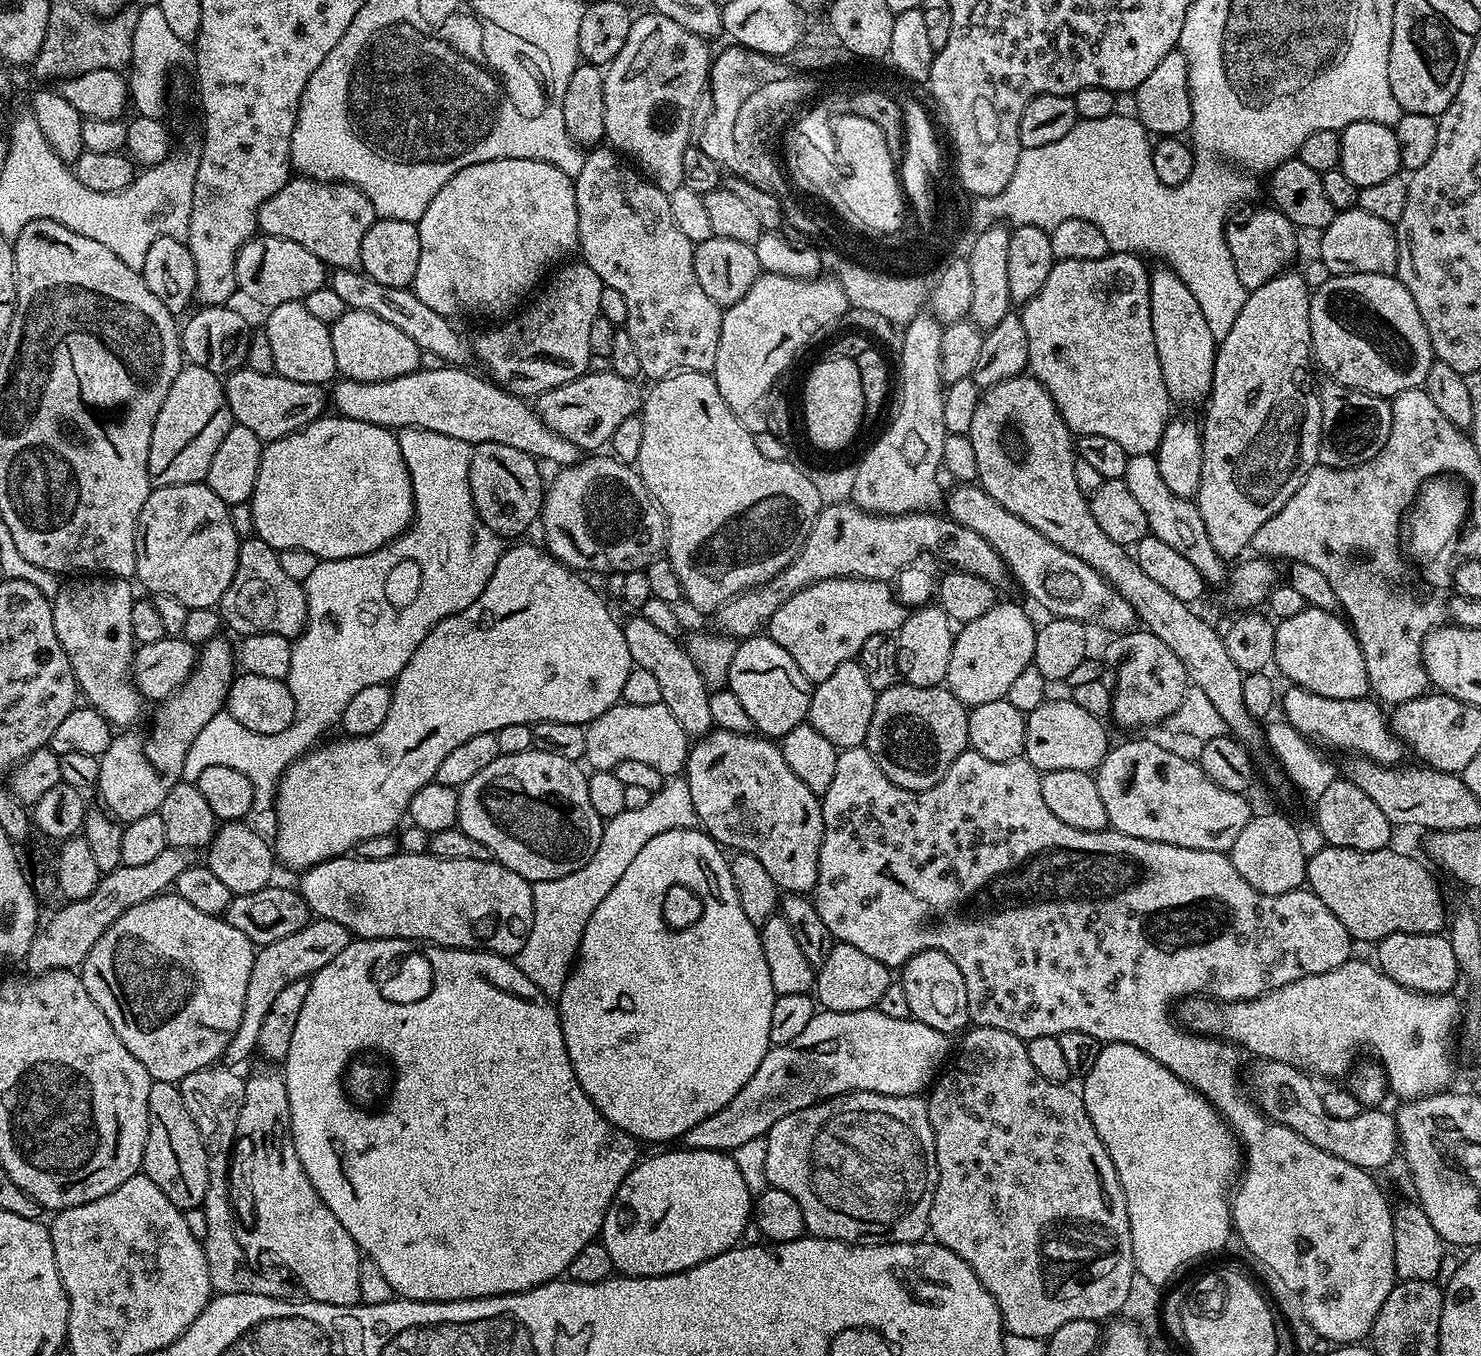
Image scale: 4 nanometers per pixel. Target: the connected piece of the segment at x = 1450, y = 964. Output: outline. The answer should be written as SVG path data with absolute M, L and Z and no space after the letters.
M1390 934L1375 945L1375 963L1380 971L1386 973L1398 986L1409 988L1412 992L1426 994L1448 994L1453 991L1456 979L1462 973L1454 958L1454 946L1450 946L1447 935L1430 934Z

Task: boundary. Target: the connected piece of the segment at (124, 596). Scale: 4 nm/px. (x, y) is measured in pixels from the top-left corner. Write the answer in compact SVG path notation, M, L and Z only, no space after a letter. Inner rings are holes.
M80 576L68 583L63 583L58 595L52 601L52 617L59 644L66 651L74 670L77 687L91 707L99 710L113 727L131 727L140 716L144 699L139 688L131 678L132 657L135 655L136 643L131 629L131 611L136 594L132 592L133 584L125 577Z

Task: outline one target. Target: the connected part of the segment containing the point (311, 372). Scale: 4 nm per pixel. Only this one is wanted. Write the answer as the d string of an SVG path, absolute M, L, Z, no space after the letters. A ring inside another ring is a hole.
M302 300L282 302L267 315L268 321L262 324L262 331L270 338L270 346L274 350L274 366L279 375L294 382L321 386L337 379L331 327L310 315L310 310L306 310Z

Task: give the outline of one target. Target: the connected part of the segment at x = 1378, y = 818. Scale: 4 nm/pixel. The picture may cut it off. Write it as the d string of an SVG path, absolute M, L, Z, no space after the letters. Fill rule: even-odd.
M1338 778L1330 782L1330 786L1326 786L1326 790L1322 790L1322 794L1315 797L1314 804L1316 804L1314 823L1324 836L1325 845L1369 852L1389 847L1393 843L1391 840L1394 825L1365 792L1358 790L1358 786L1354 786L1347 778Z

